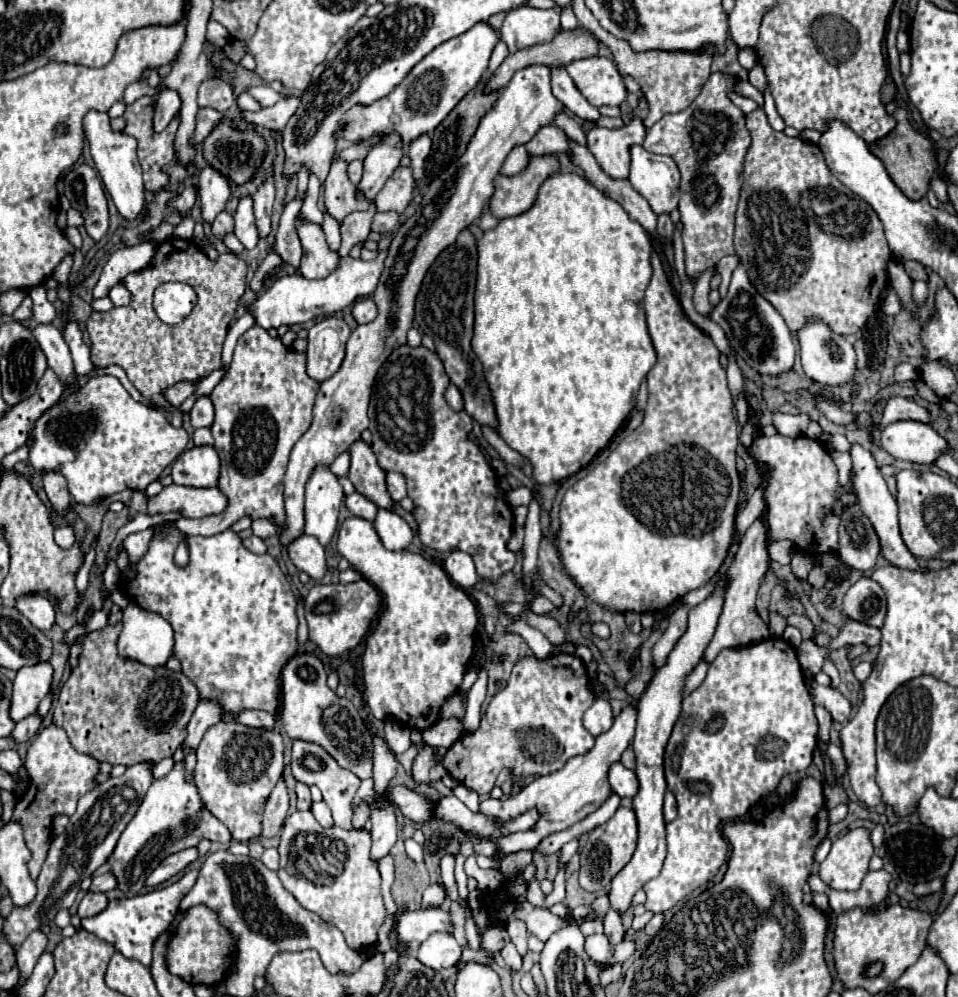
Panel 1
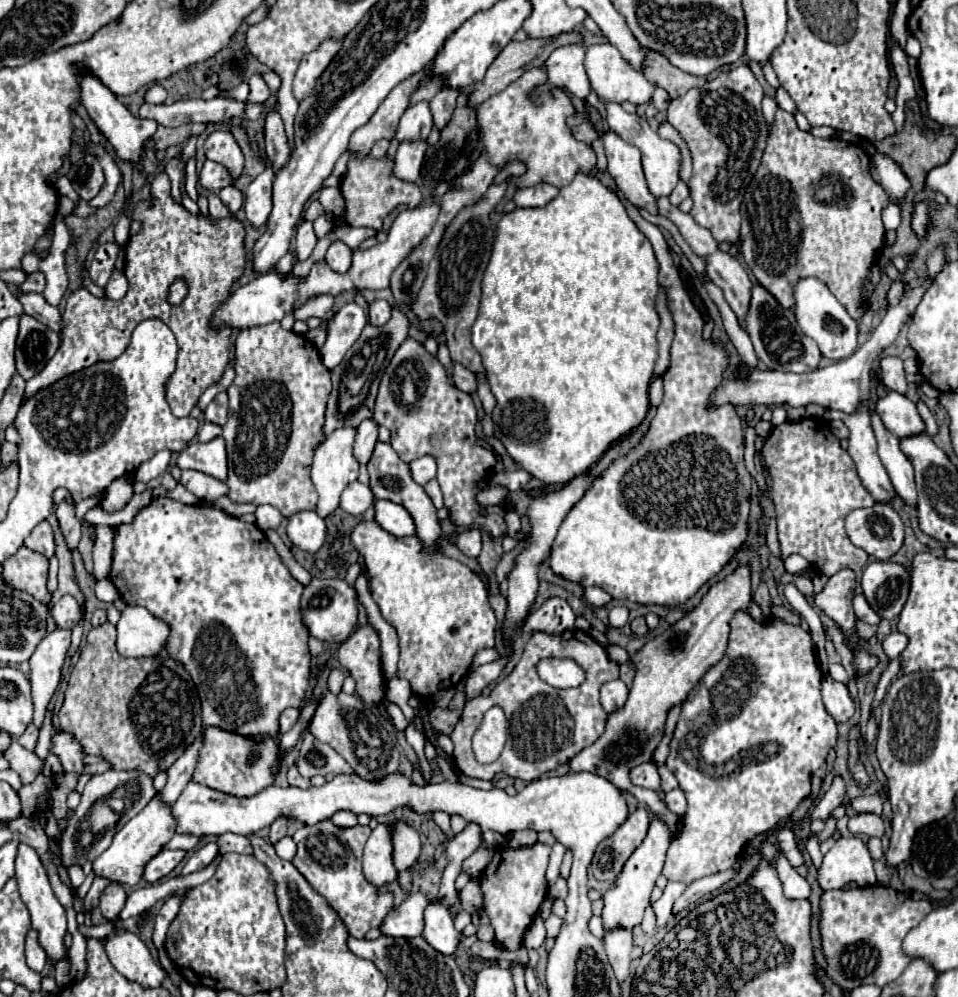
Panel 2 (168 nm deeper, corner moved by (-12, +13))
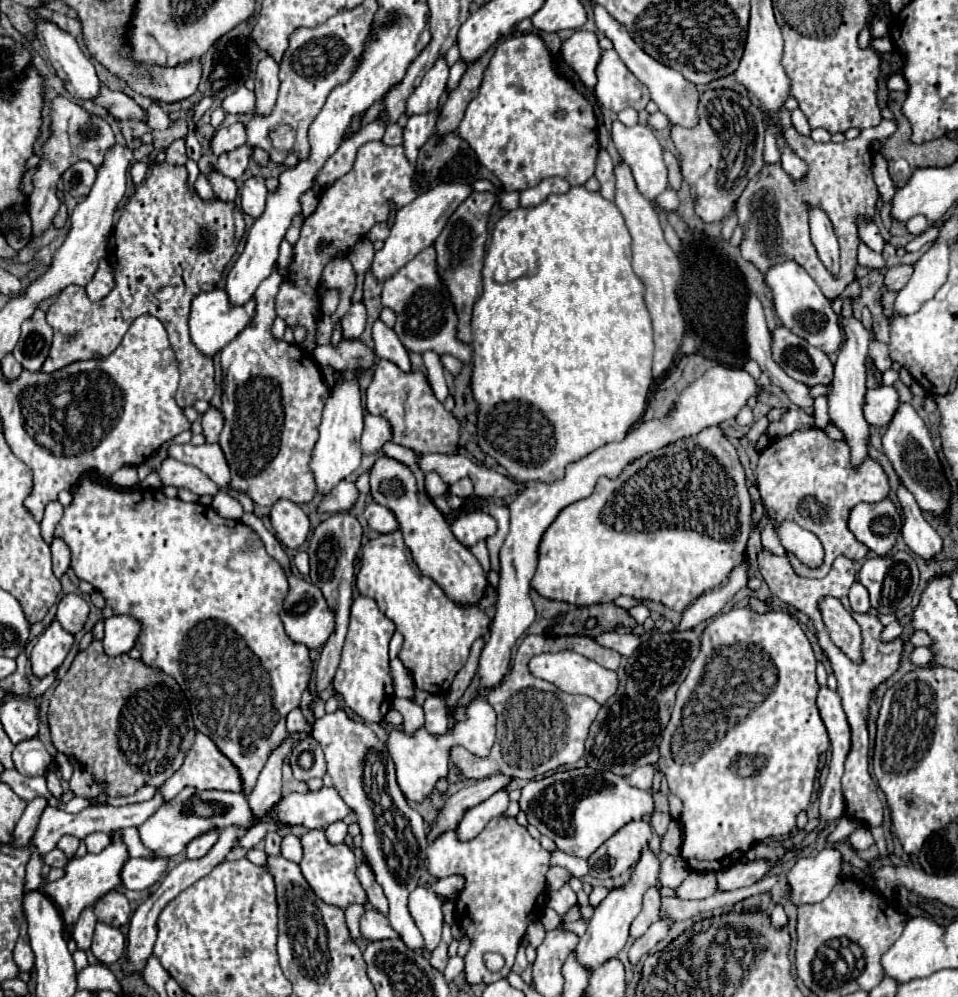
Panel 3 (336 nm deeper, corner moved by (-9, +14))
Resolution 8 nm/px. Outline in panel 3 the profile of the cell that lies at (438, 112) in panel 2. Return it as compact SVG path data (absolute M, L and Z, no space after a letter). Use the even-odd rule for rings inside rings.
M458 60L452 68L450 68L450 78L448 78L448 90L454 90L456 88L456 84L460 82L460 78L462 78L462 74L464 74L464 70L468 68L468 64L464 62L464 60Z

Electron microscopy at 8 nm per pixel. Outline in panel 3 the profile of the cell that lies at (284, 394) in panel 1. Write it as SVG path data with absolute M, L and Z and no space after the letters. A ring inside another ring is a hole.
M274 266L272 274L258 286L254 294L256 314L252 322L220 354L224 430L220 434L218 444L226 454L228 466L232 470L230 488L246 492L260 506L272 506L280 498L292 500L296 504L310 502L314 498L316 482L312 478L310 458L312 458L312 448L318 442L322 408L330 394L330 390L322 382L320 368L314 364L310 354L302 350L298 344L274 340L270 334L272 322L276 318L274 296L278 292L280 282L282 282L282 276L278 272L278 266Z

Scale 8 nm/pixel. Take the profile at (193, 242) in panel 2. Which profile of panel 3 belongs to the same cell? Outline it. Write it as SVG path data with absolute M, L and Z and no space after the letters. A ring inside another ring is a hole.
M150 160L148 164L152 166L148 178L136 188L134 196L124 206L118 224L112 228L112 236L110 236L110 256L112 256L110 264L114 270L112 292L96 302L90 302L90 298L86 296L86 290L76 284L60 292L56 302L46 312L48 324L54 330L54 342L42 366L42 372L54 372L78 360L104 358L112 354L116 346L122 342L130 324L138 316L150 314L150 316L156 316L168 332L168 340L180 368L180 386L176 392L176 402L180 408L186 408L186 406L192 406L196 400L210 400L216 388L212 358L200 354L188 334L190 304L198 292L208 292L216 288L216 284L220 282L220 276L224 274L226 264L234 256L238 242L244 236L246 226L244 226L244 216L234 202L224 202L220 198L202 200L194 190L190 190L186 166L170 166L166 162L156 162L156 160Z

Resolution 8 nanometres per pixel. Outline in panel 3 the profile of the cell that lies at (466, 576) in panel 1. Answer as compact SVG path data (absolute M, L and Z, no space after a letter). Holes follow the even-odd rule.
M472 508L458 512L450 528L464 546L472 546L478 540L486 540L492 534L496 534L496 520L486 512L482 512L480 508Z

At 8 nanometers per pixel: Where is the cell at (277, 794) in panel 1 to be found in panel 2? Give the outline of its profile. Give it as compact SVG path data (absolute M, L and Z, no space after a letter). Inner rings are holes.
M279 817L279 819L275 819L275 823L271 823L269 839L271 839L271 843L277 843L285 835L287 835L287 817Z

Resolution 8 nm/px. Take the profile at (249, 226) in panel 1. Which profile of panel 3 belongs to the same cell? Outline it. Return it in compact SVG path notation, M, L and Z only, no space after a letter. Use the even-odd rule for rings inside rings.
M252 176L244 182L242 190L240 190L240 204L242 210L246 214L250 214L252 218L258 218L264 212L266 206L266 196L268 190L264 186L264 178L262 176Z

